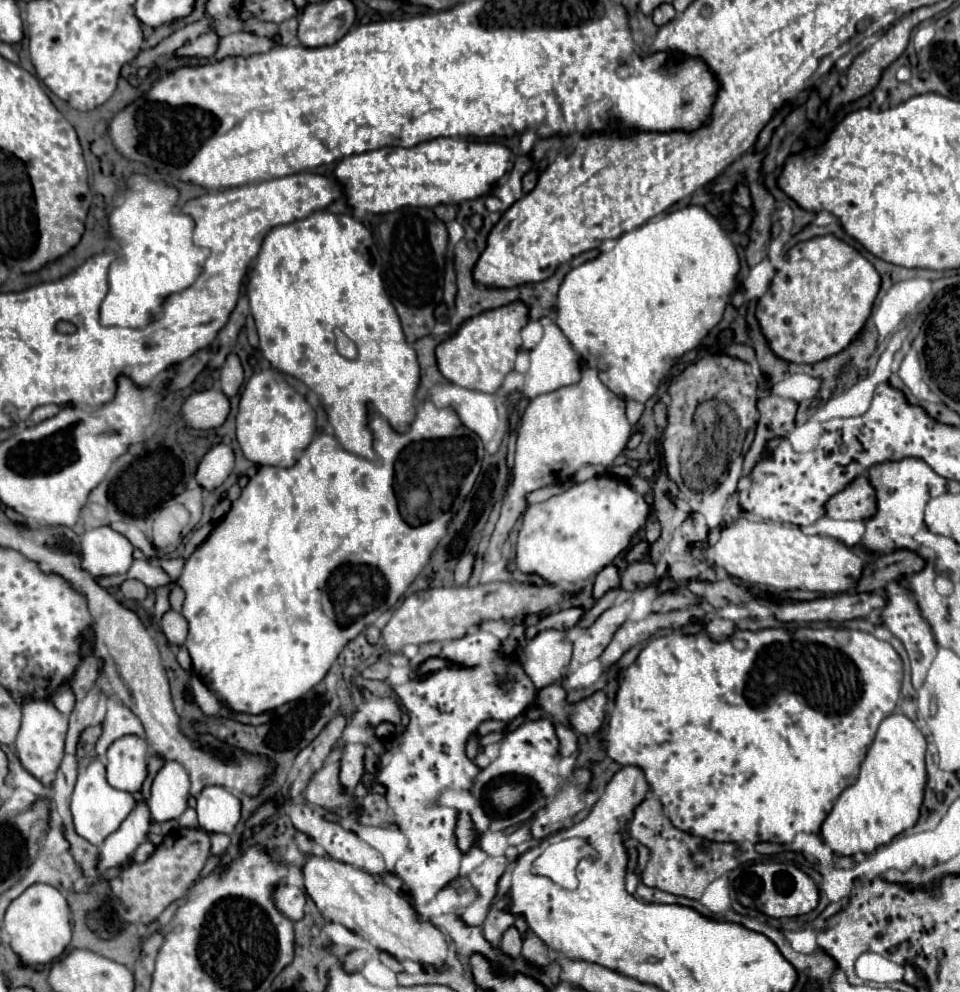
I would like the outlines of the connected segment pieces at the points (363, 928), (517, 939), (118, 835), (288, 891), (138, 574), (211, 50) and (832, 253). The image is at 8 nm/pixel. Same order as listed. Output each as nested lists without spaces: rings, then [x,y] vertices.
[[[314,855],[304,865],[304,887],[328,921],[346,925],[350,931],[372,943],[378,951],[386,951],[398,961],[410,959],[420,965],[434,967],[436,971],[446,967],[448,943],[444,933],[432,923],[424,919],[420,921],[416,909],[408,903],[408,899],[404,899],[402,893],[392,891],[386,883],[376,881],[366,871]]]
[[[512,925],[508,927],[508,931],[502,935],[502,941],[500,941],[500,947],[504,953],[512,955],[512,957],[518,957],[520,955],[520,949],[522,949],[522,935],[518,933],[518,929]]]
[[[138,803],[128,815],[128,819],[120,825],[118,831],[108,835],[108,839],[98,849],[98,871],[106,871],[126,863],[134,849],[146,841],[146,835],[152,829],[152,815],[146,803]]]
[[[278,885],[274,891],[276,907],[292,921],[300,921],[304,917],[304,905],[306,905],[306,893],[292,885]]]
[[[134,561],[130,571],[126,573],[126,577],[138,579],[142,581],[146,587],[160,587],[160,585],[168,585],[168,575],[160,569],[160,565],[156,561]]]
[[[206,33],[206,35],[202,35],[202,37],[198,37],[196,41],[192,41],[192,43],[186,43],[182,49],[178,49],[176,53],[180,55],[180,57],[198,57],[198,59],[202,59],[202,57],[212,57],[216,51],[218,51],[218,43],[220,43],[220,37],[218,37],[218,33]]]
[[[824,235],[798,243],[788,251],[788,255],[784,257],[784,267],[776,271],[770,289],[758,301],[756,317],[760,321],[762,333],[770,343],[770,349],[778,357],[792,363],[818,363],[844,351],[854,339],[858,339],[866,319],[872,313],[878,291],[880,275],[874,265],[848,243],[836,239],[834,235]]]

